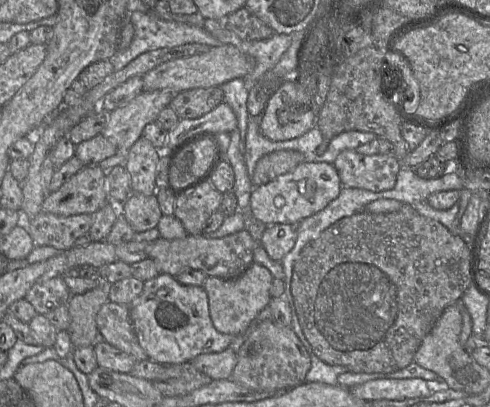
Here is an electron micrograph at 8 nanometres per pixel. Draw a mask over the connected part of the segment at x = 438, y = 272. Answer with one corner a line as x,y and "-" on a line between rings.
403,205
398,211
386,214
363,210
332,224
301,250
291,277
291,293
297,317
315,355
327,364
344,366
354,373
391,373
410,365
422,341
431,332
443,311
455,304
472,284
472,250
473,247
468,247
460,236
453,235
439,222
420,215
409,205

